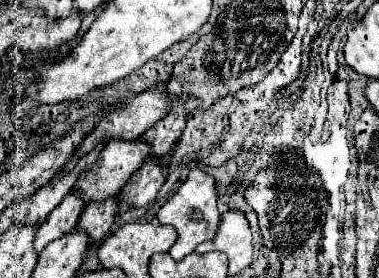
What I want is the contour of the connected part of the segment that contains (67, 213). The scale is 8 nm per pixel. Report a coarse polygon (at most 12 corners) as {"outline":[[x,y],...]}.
{"outline":[[65,195],[33,239],[35,251],[75,229],[83,201]]}

